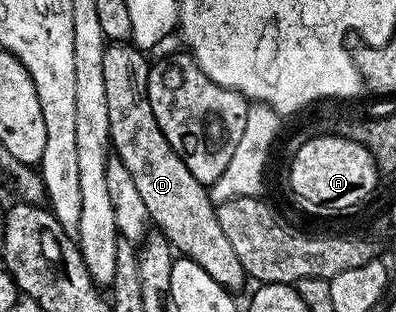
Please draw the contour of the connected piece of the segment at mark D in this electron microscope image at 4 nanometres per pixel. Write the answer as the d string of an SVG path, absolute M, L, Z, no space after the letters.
M114 42L109 45L104 54L104 94L108 94L108 126L110 127L110 143L116 158L124 162L124 166L128 166L128 174L132 174L132 182L136 182L136 191L140 193L140 198L144 202L144 206L150 215L150 224L159 232L163 232L166 241L169 242L175 253L181 254L185 259L195 260L203 270L211 276L216 282L220 282L220 286L231 294L238 294L245 284L248 284L248 277L244 266L240 266L240 258L236 254L236 250L232 250L232 242L228 242L228 238L224 235L224 230L220 230L220 222L218 221L218 210L210 194L207 185L197 180L192 174L192 170L188 170L188 166L184 166L184 162L176 154L176 150L172 150L172 146L168 146L168 138L164 138L164 130L160 130L160 126L156 122L156 114L152 114L152 102L148 102L148 74L150 73L152 64L148 59L147 53L134 46L130 42Z

